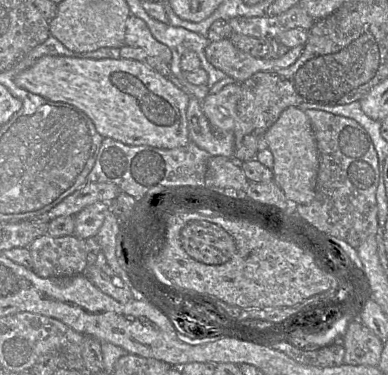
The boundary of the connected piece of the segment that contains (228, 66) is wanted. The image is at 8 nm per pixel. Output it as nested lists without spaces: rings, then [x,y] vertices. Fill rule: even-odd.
[[[222,39],[210,42],[205,56],[216,69],[242,83],[257,72],[289,67],[299,58],[303,47],[292,47],[279,58],[259,59],[241,51],[229,39]]]

